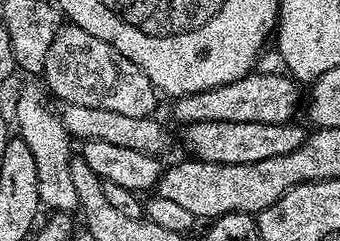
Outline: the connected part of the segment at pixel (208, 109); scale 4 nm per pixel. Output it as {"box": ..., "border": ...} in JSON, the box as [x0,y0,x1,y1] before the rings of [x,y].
{"box":[173,71,301,125],"border":[[[252,71],[247,74],[246,77],[237,79],[233,83],[225,83],[221,87],[213,87],[209,91],[201,91],[200,93],[194,93],[193,95],[185,95],[184,97],[174,98],[173,105],[175,105],[175,117],[179,120],[179,123],[188,125],[189,123],[201,123],[202,121],[208,121],[209,123],[285,123],[286,121],[292,120],[296,115],[295,112],[300,112],[301,109],[301,97],[299,101],[299,89],[301,89],[300,82],[296,81],[294,77],[290,75],[284,75],[282,72],[279,73],[259,73],[260,71]]]}

